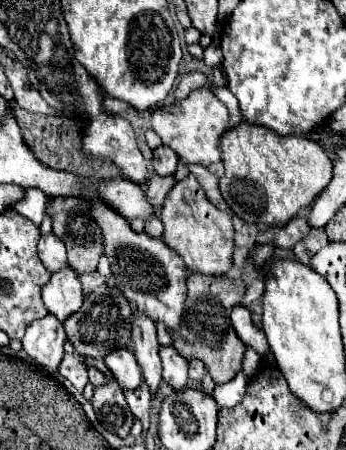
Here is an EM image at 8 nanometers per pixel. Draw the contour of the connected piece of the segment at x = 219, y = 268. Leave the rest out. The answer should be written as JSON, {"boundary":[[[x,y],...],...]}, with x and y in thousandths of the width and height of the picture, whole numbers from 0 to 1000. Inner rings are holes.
{"boundary":[[[552,384],[483,433],[465,469],[465,491],[477,500],[477,540],[529,571],[540,598],[587,611],[650,611],[668,598],[679,553],[679,509],[668,482],[650,469],[627,464],[592,438],[592,429],[581,429],[581,416]]]}

